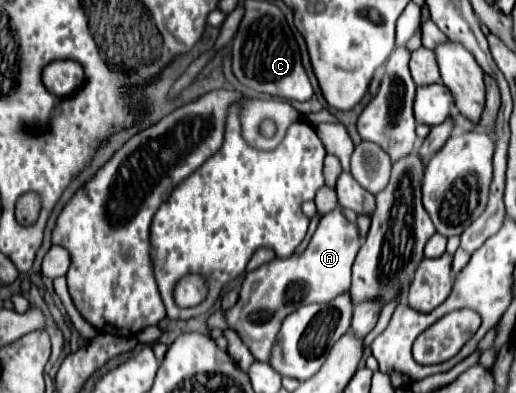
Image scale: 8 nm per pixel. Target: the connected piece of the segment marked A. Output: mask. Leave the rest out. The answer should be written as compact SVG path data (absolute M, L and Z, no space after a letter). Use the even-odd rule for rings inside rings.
M335 207L321 217L309 247L301 255L291 255L287 259L277 257L261 265L259 269L247 273L237 305L225 311L229 329L235 329L239 333L241 341L249 347L257 361L269 361L273 343L277 343L277 333L287 315L297 311L301 305L329 303L337 295L349 291L351 265L355 261L357 251L357 225L345 219L341 207Z

